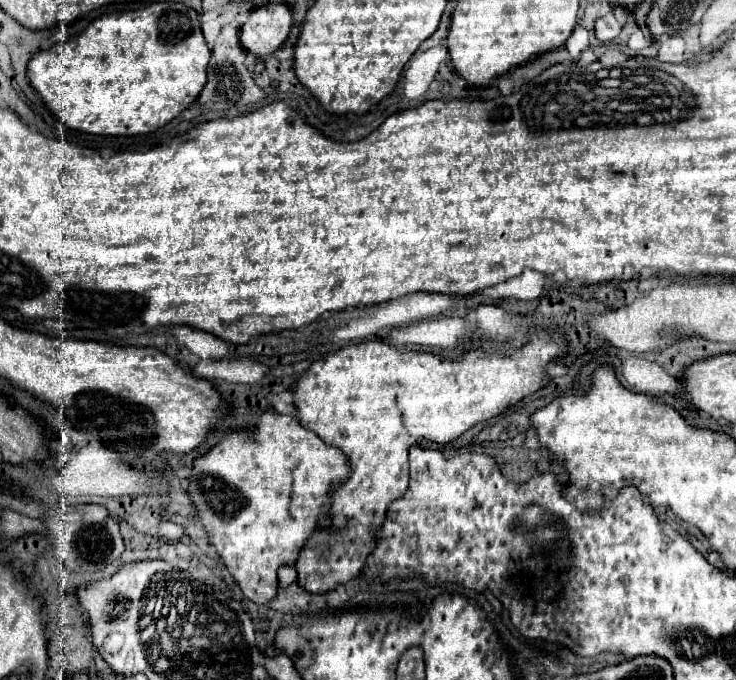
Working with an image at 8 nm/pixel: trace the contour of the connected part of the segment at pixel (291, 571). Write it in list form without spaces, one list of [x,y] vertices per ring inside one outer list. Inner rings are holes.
[[[280,567],[278,571],[278,585],[286,587],[296,581],[296,567]]]

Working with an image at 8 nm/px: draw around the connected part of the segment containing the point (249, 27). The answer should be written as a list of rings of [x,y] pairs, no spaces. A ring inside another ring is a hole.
[[[270,5],[254,9],[242,25],[240,43],[256,57],[272,55],[288,37],[292,13],[286,5]]]

